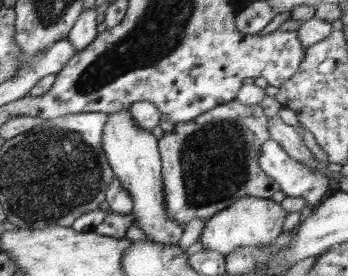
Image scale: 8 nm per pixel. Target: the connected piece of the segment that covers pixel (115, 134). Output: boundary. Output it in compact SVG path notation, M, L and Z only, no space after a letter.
M126 108L107 114L103 132L102 147L115 177L132 196L136 225L154 242L164 245L178 245L183 226L170 219L165 213L165 199L162 183L162 164L156 137L150 130L142 129L132 119Z

